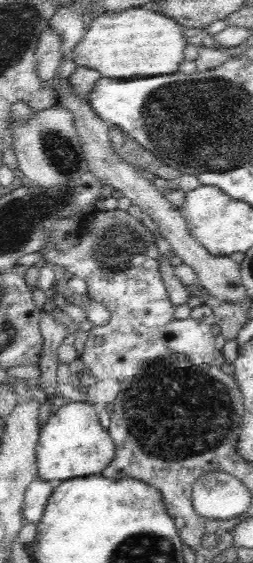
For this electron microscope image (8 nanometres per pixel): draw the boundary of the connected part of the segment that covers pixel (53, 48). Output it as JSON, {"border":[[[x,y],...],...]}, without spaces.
{"border":[[[47,27],[40,32],[36,56],[36,72],[43,83],[51,81],[63,59],[62,36],[54,28]]]}

